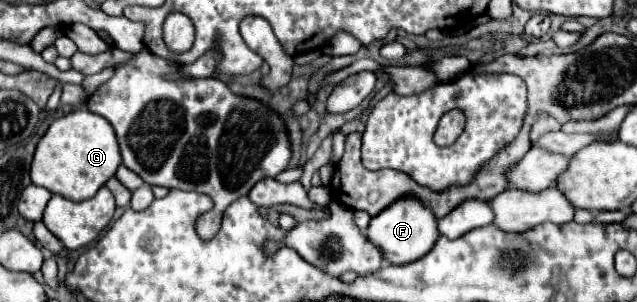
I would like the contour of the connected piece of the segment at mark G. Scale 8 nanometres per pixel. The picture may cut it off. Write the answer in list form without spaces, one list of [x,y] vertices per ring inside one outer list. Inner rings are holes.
[[[86,107],[76,109],[60,119],[54,119],[48,131],[40,137],[30,167],[34,185],[50,189],[50,193],[62,195],[70,201],[84,201],[96,195],[96,191],[112,177],[122,163],[114,129],[104,117],[90,113]]]

